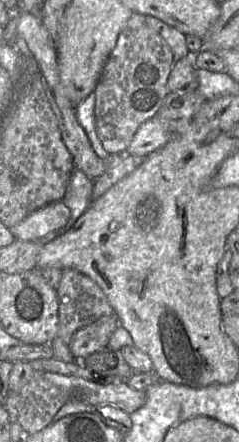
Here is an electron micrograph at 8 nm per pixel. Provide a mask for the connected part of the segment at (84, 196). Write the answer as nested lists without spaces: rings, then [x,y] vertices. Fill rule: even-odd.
[[[77,167],[73,168],[65,195],[62,200],[70,209],[70,218],[65,227],[57,232],[57,236],[70,229],[92,203],[93,181],[94,180],[90,180]]]

